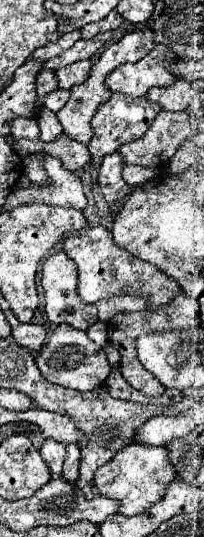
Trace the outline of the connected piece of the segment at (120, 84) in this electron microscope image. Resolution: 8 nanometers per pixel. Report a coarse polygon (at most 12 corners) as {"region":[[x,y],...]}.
{"region":[[157,44],[145,58],[115,68],[105,86],[145,96],[171,86],[177,54]]}

